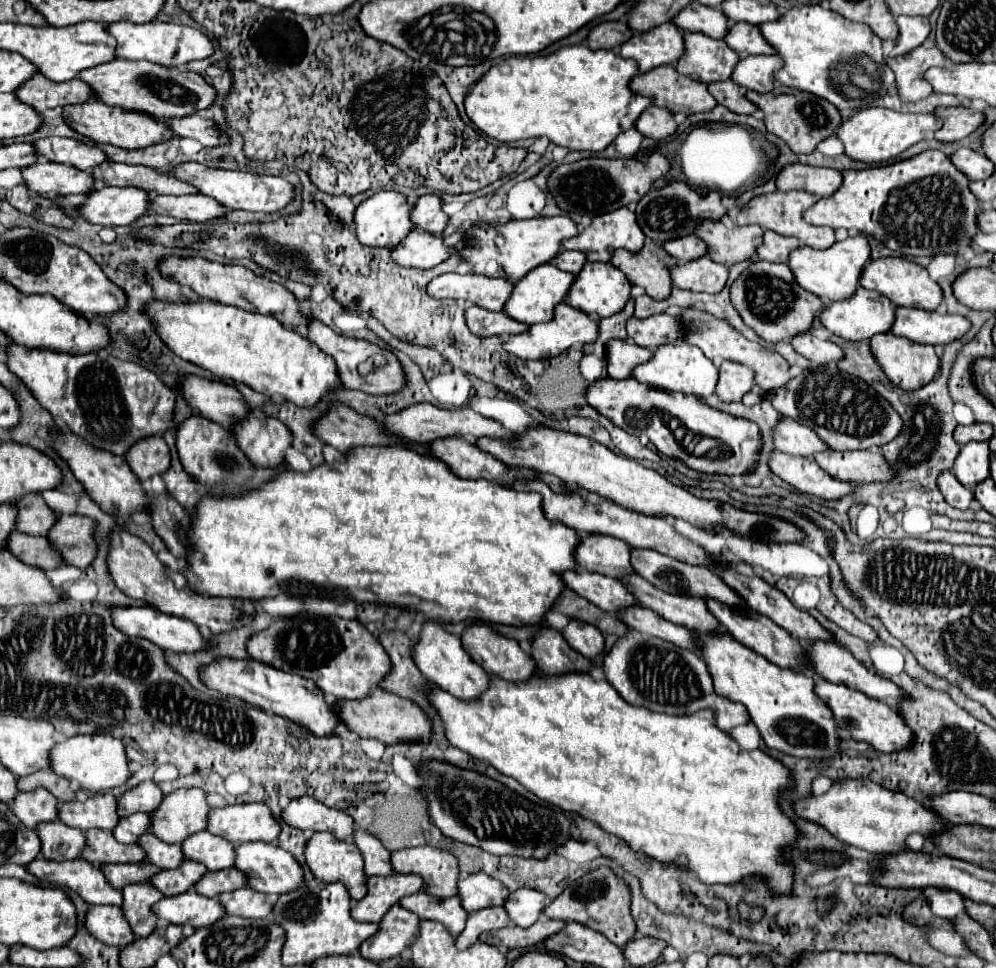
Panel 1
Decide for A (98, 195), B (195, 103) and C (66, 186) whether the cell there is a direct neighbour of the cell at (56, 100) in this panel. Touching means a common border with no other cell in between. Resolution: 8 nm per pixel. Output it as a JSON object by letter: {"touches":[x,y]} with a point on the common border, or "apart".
{"A":"apart","B":{"touches":[89,86]},"C":"apart"}

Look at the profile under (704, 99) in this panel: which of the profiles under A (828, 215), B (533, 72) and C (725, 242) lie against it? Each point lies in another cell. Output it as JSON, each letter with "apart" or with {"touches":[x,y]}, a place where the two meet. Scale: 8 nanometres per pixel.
{"A":"apart","B":{"touches":[637,93]},"C":"apart"}

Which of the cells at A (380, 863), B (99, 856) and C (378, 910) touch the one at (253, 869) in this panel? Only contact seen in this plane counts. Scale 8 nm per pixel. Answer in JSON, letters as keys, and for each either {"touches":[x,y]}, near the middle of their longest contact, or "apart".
{"A":"apart","B":"apart","C":"apart"}

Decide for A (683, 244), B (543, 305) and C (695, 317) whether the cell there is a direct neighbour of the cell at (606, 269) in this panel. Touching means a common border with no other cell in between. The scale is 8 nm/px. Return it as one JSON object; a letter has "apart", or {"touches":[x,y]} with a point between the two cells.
{"A":"apart","B":{"touches":[570,288]},"C":"apart"}

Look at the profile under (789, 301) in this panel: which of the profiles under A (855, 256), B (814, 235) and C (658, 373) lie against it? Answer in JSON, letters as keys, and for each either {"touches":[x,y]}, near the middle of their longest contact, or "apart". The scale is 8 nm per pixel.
{"A":{"touches":[799,283]},"B":"apart","C":"apart"}

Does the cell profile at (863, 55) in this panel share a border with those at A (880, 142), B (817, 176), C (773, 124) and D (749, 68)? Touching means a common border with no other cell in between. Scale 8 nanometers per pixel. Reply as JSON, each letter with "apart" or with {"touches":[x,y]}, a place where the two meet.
{"A":{"touches":[865,107]},"B":"apart","C":{"touches":[810,93]},"D":{"touches":[780,68]}}

